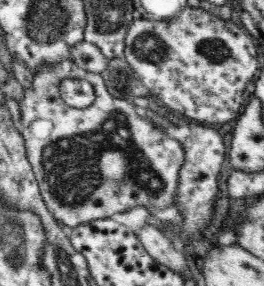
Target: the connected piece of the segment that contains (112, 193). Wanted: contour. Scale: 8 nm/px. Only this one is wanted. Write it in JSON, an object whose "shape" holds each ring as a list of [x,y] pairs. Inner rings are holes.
{"shape":[[[64,61],[34,73],[32,85],[34,87],[26,91],[26,99],[20,103],[24,119],[20,135],[26,141],[26,157],[38,179],[42,199],[48,211],[56,217],[56,221],[74,229],[98,219],[110,219],[114,213],[122,215],[136,205],[154,205],[158,209],[174,205],[180,167],[184,163],[184,147],[178,145],[178,141],[160,133],[162,129],[148,125],[146,119],[140,119],[134,113],[136,107],[132,103],[112,97],[102,75],[78,67],[74,61]],[[62,79],[88,81],[94,87],[94,103],[86,109],[66,107],[58,93]]]}

